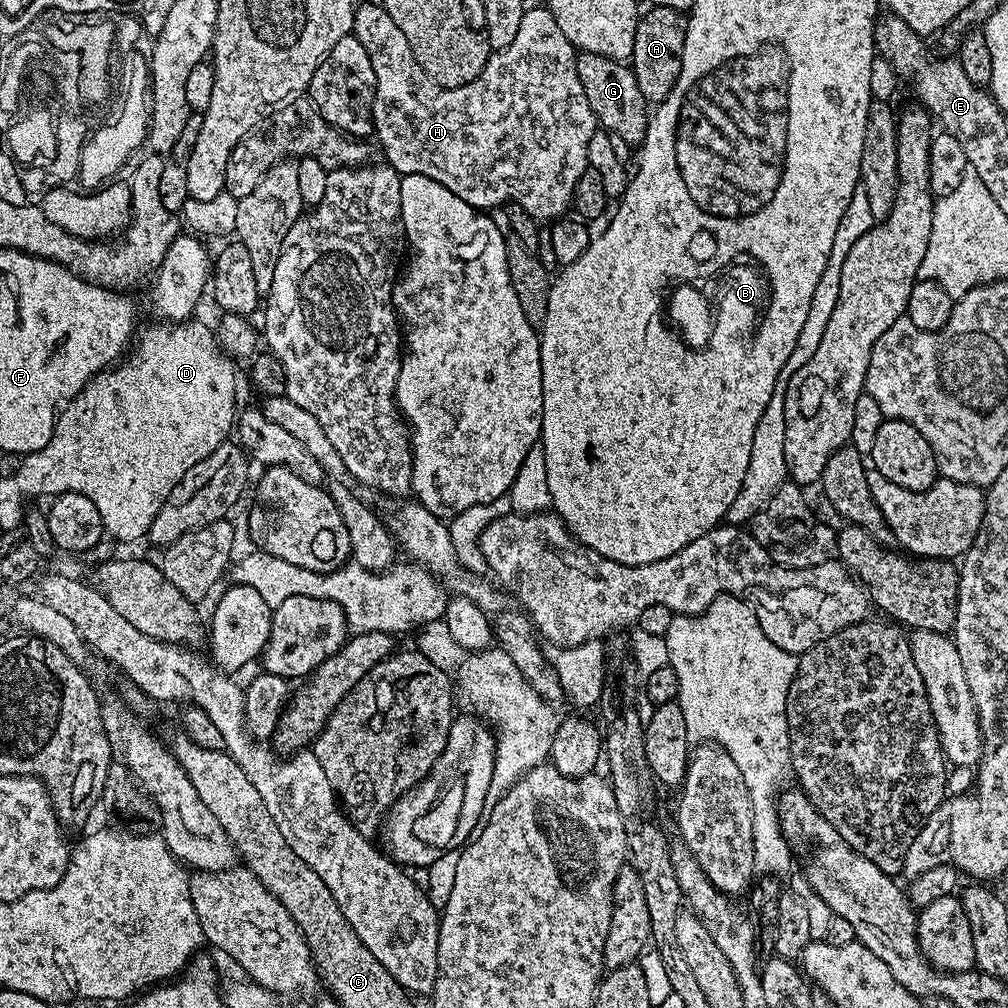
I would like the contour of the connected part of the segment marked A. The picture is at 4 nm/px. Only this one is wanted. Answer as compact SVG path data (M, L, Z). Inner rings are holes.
M655 6L649 8L649 12L646 13L645 11L637 22L637 34L634 38L630 67L634 78L638 78L638 90L642 90L642 94L649 105L655 106L661 104L670 94L670 90L680 73L680 67L682 66L682 46L686 42L688 22L685 13L679 8L657 8Z

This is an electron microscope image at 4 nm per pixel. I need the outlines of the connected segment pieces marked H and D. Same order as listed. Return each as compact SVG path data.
M361 3L354 14L351 35L356 36L358 42L362 42L362 46L366 46L366 54L370 54L370 66L374 66L376 93L374 94L372 126L375 139L380 139L380 148L384 151L383 159L395 172L400 173L401 176L422 174L426 178L434 178L434 182L442 182L442 186L446 186L446 190L450 190L455 196L462 198L462 202L481 210L493 210L492 208L498 206L500 208L512 201L522 206L527 214L532 215L539 222L551 222L563 217L567 213L564 211L569 211L574 186L577 186L578 178L582 178L583 172L589 167L588 143L598 131L598 121L595 110L586 98L586 90L582 88L582 78L578 76L577 49L562 34L561 27L558 26L554 14L547 6L525 7L522 23L518 26L518 34L514 37L514 42L510 42L510 46L505 48L495 49L489 55L482 74L478 74L478 78L474 78L474 82L466 82L466 86L457 88L444 88L441 84L435 84L426 74L426 70L422 70L422 66L418 66L418 62L410 50L410 42L406 42L406 34L402 34L402 30L398 30L398 26L394 23L394 18L390 18L390 14L386 14L383 3Z
M189 318L183 322L159 322L160 324L152 324L149 328L141 327L135 337L134 347L127 353L126 358L121 359L113 367L105 368L90 382L86 382L84 389L59 409L50 442L46 442L42 450L27 453L23 457L23 464L16 472L20 488L30 490L32 498L39 498L39 496L55 498L61 496L63 492L77 492L90 498L90 502L98 506L98 514L102 514L104 531L109 537L122 535L124 528L148 529L152 525L154 506L162 505L166 502L166 498L170 498L170 490L174 490L178 482L186 478L186 470L190 470L190 466L198 466L202 458L214 454L214 450L218 450L218 446L233 435L238 415L237 409L228 408L228 390L230 383L236 378L236 372L232 368L220 368L222 349L218 343L217 333L196 319Z

